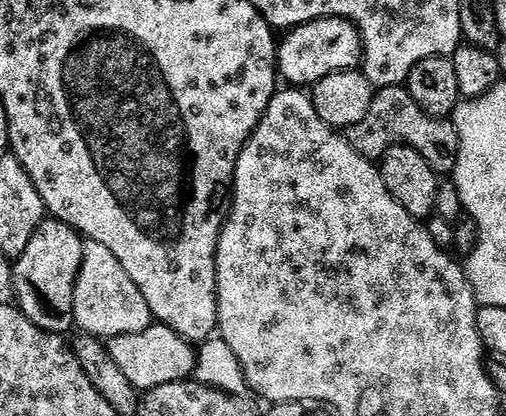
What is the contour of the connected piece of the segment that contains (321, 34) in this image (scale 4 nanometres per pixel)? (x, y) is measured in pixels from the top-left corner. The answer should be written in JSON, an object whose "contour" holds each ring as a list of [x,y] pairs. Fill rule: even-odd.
{"contour":[[[316,18],[305,22],[302,26],[295,26],[280,39],[279,42],[279,74],[285,78],[290,87],[311,88],[323,76],[331,76],[335,72],[347,72],[358,69],[362,65],[365,56],[365,45],[361,43],[361,33],[357,25],[348,22],[345,18]]]}

